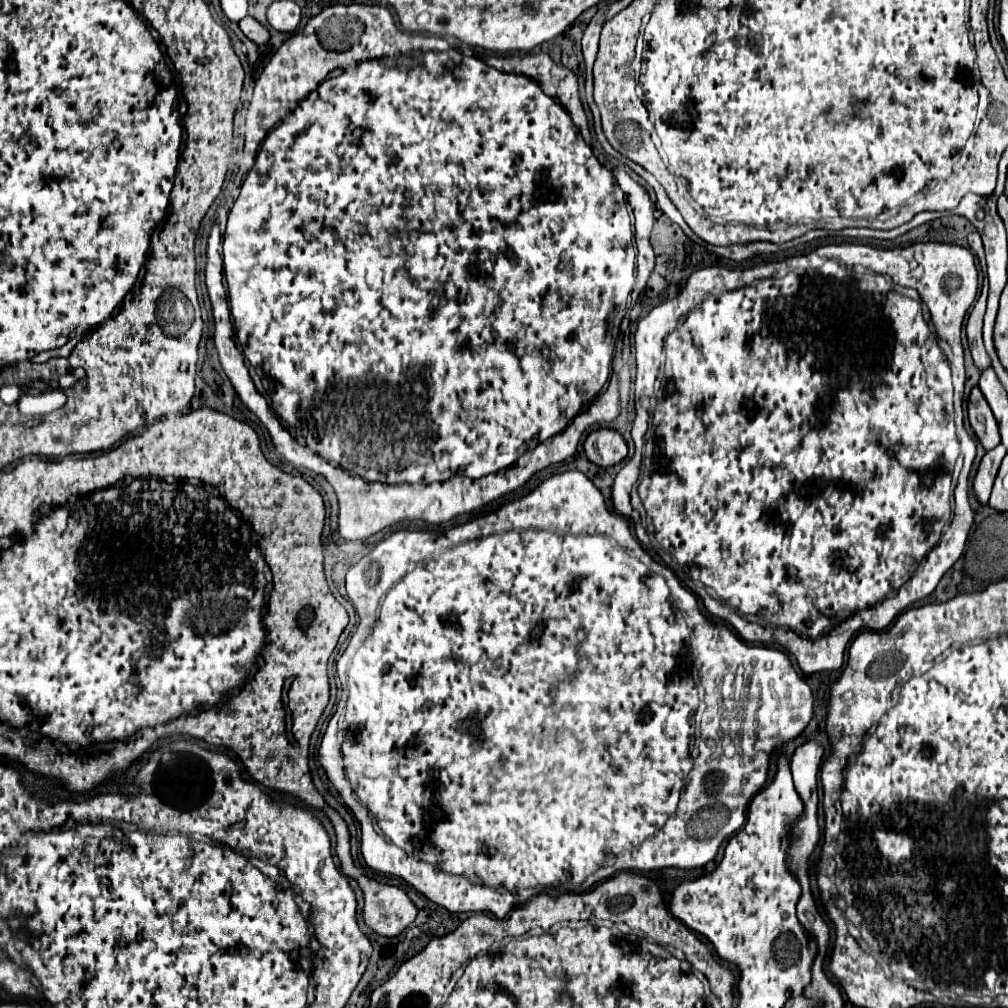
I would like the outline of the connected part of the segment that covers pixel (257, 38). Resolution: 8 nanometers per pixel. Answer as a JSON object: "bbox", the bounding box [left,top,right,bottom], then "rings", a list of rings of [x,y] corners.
{"bbox":[239,17,269,45],"rings":[[[253,17],[241,19],[239,27],[245,33],[245,37],[249,37],[253,43],[257,43],[257,45],[267,45],[269,43],[269,31],[259,21],[255,21]]]}

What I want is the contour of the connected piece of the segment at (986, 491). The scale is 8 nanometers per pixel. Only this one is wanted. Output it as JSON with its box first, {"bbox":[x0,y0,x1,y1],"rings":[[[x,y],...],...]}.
{"bbox":[973,445,1007,503],"rings":[[[997,445],[995,449],[985,453],[985,457],[979,465],[979,471],[977,471],[975,481],[973,481],[973,489],[975,489],[975,495],[981,503],[989,501],[991,487],[993,487],[993,481],[997,477],[997,471],[999,471],[999,465],[1001,465],[1005,453],[1007,453],[1007,449],[1003,445]]]}

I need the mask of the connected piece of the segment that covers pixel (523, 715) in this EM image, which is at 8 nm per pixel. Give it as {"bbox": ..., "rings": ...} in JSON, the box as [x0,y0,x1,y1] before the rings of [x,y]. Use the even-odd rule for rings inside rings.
{"bbox":[319,471,813,919],"rings":[[[567,471],[567,473],[561,473],[561,475],[553,475],[553,477],[551,477],[551,479],[547,479],[547,481],[543,481],[543,483],[541,483],[541,485],[539,485],[539,487],[537,487],[537,489],[535,489],[535,491],[531,491],[531,493],[529,493],[529,495],[525,495],[525,496],[524,496],[524,497],[521,497],[521,498],[520,498],[520,499],[517,499],[517,500],[514,500],[514,501],[512,501],[512,502],[510,502],[510,503],[508,503],[508,504],[505,504],[505,505],[503,505],[503,506],[501,506],[501,507],[500,507],[500,508],[498,508],[498,509],[497,509],[497,510],[495,510],[495,511],[492,511],[492,512],[489,512],[489,513],[487,513],[487,514],[484,514],[484,515],[482,515],[482,516],[479,516],[479,517],[477,517],[477,518],[476,518],[476,519],[473,519],[473,521],[469,521],[469,523],[463,523],[463,524],[459,524],[459,525],[455,525],[455,526],[453,526],[453,527],[452,527],[452,528],[450,528],[450,529],[449,529],[449,531],[445,531],[445,533],[441,533],[441,535],[433,535],[433,533],[429,533],[429,531],[426,531],[426,530],[425,530],[425,531],[424,531],[424,530],[420,530],[420,531],[419,531],[419,530],[416,530],[416,531],[410,531],[410,530],[398,530],[398,531],[395,531],[395,533],[393,533],[393,535],[389,535],[389,537],[387,537],[387,539],[385,539],[385,541],[381,541],[381,543],[379,543],[379,545],[377,545],[377,547],[375,547],[375,549],[373,549],[373,551],[371,551],[371,553],[369,553],[369,555],[367,555],[367,557],[363,557],[363,559],[361,559],[361,561],[359,561],[359,563],[357,563],[357,565],[353,565],[353,601],[351,601],[351,603],[353,603],[353,607],[355,607],[355,611],[357,611],[357,615],[359,615],[359,627],[357,627],[357,631],[355,631],[355,635],[353,635],[353,637],[351,637],[351,643],[349,643],[349,644],[348,644],[348,646],[347,646],[347,648],[346,648],[346,650],[345,650],[345,652],[344,652],[344,653],[343,653],[343,655],[341,655],[341,659],[339,659],[339,660],[338,660],[338,661],[337,661],[337,663],[336,663],[336,666],[337,666],[337,676],[338,676],[338,677],[339,677],[339,679],[340,679],[340,681],[341,681],[341,684],[342,684],[342,690],[343,690],[343,691],[344,691],[344,693],[343,693],[343,694],[342,694],[342,695],[341,695],[341,697],[340,697],[340,700],[339,700],[339,702],[338,702],[338,704],[337,704],[337,711],[336,711],[336,712],[335,712],[335,713],[334,713],[334,716],[333,716],[333,717],[332,717],[332,718],[331,718],[331,719],[330,719],[330,721],[329,721],[329,723],[328,723],[328,726],[327,726],[327,729],[326,729],[326,732],[325,732],[325,734],[324,734],[324,735],[323,735],[323,738],[322,738],[322,741],[321,741],[321,744],[320,744],[320,748],[319,748],[319,761],[321,761],[321,765],[323,765],[323,769],[325,769],[325,771],[327,771],[327,775],[329,775],[329,781],[331,781],[331,783],[333,783],[333,785],[335,785],[335,789],[337,789],[337,791],[339,791],[339,793],[341,793],[341,797],[343,797],[343,801],[345,801],[345,803],[347,803],[347,807],[349,807],[349,809],[351,809],[351,811],[353,811],[353,813],[355,813],[355,817],[357,817],[357,821],[359,821],[359,825],[361,825],[361,853],[363,853],[363,859],[365,859],[365,863],[367,863],[367,865],[369,865],[369,867],[371,867],[371,869],[373,869],[373,871],[379,871],[379,873],[389,873],[389,875],[397,875],[397,877],[401,877],[401,879],[405,879],[405,881],[407,881],[407,883],[409,883],[409,885],[413,885],[413,887],[415,887],[415,889],[417,889],[417,891],[419,891],[419,893],[423,893],[423,895],[425,895],[425,897],[427,897],[427,899],[431,899],[431,901],[433,901],[433,903],[437,903],[437,905],[441,905],[441,907],[445,907],[445,909],[447,909],[447,911],[451,911],[451,913],[461,913],[461,911],[483,911],[483,913],[487,913],[487,911],[489,911],[489,913],[493,913],[493,915],[495,915],[495,917],[499,917],[499,919],[503,919],[503,917],[505,917],[505,915],[507,915],[507,913],[509,913],[509,911],[511,911],[511,909],[515,909],[515,907],[521,907],[521,905],[523,905],[523,903],[527,903],[527,901],[529,901],[529,897],[531,897],[531,895],[537,895],[537,893],[541,893],[541,891],[543,891],[543,889],[547,889],[547,887],[557,887],[557,889],[563,889],[563,885],[559,885],[559,883],[567,883],[567,881],[571,881],[571,883],[575,883],[575,885],[581,885],[581,883],[583,883],[583,881],[585,881],[585,891],[587,891],[587,889],[589,889],[589,887],[591,887],[591,885],[593,885],[593,883],[597,883],[597,881],[601,881],[601,879],[605,879],[605,877],[609,877],[609,875],[613,875],[613,873],[615,873],[615,871],[633,871],[633,873],[641,873],[641,871],[653,871],[653,869],[665,869],[665,867],[681,867],[681,869],[693,869],[693,867],[703,867],[703,865],[705,865],[705,863],[707,863],[707,861],[711,861],[711,859],[713,859],[713,857],[715,857],[715,855],[717,855],[717,849],[719,849],[719,845],[721,845],[721,843],[723,843],[723,839],[725,839],[725,837],[729,837],[729,835],[733,835],[733,833],[735,833],[735,831],[739,831],[739,829],[741,829],[741,827],[743,827],[743,823],[745,823],[745,811],[747,811],[747,807],[749,807],[749,801],[751,801],[751,799],[753,799],[753,795],[755,795],[755,793],[757,793],[757,791],[759,791],[759,789],[761,789],[761,787],[763,787],[763,783],[765,783],[765,781],[767,781],[767,769],[769,769],[769,757],[771,757],[771,753],[773,753],[773,749],[779,749],[779,747],[781,747],[781,745],[783,745],[783,743],[787,743],[787,741],[791,741],[791,739],[795,739],[795,737],[797,737],[797,735],[799,735],[799,733],[801,733],[801,731],[803,731],[803,729],[805,729],[805,727],[807,727],[807,723],[809,723],[809,721],[811,721],[811,717],[813,717],[813,695],[811,695],[811,689],[809,689],[809,685],[807,685],[807,683],[805,683],[805,681],[803,681],[803,679],[801,679],[801,677],[799,677],[799,675],[797,675],[797,671],[795,671],[795,667],[793,667],[793,665],[791,665],[791,661],[789,661],[789,657],[787,657],[787,655],[785,655],[785,653],[783,653],[783,651],[779,651],[779,649],[771,649],[771,647],[753,647],[753,645],[749,645],[749,643],[745,643],[745,641],[743,641],[743,639],[741,639],[741,637],[739,637],[739,635],[737,635],[737,633],[733,633],[733,631],[731,631],[731,629],[729,629],[729,627],[727,627],[727,625],[725,625],[725,623],[717,623],[717,619],[711,619],[711,617],[707,617],[707,615],[703,615],[703,613],[701,613],[701,611],[700,611],[700,609],[699,609],[699,604],[698,604],[698,601],[697,601],[697,597],[693,597],[693,595],[694,595],[694,594],[693,594],[693,593],[691,593],[691,591],[689,591],[689,589],[685,589],[685,587],[684,587],[684,586],[683,586],[683,585],[681,585],[681,583],[680,583],[680,582],[679,582],[679,580],[678,580],[678,578],[677,578],[677,577],[676,577],[676,576],[675,576],[675,575],[673,575],[673,571],[671,571],[671,570],[670,570],[670,569],[669,569],[669,568],[668,568],[668,567],[666,567],[666,566],[662,566],[662,565],[661,565],[661,564],[659,564],[659,563],[657,563],[657,562],[655,562],[655,561],[654,561],[654,560],[653,560],[653,559],[652,559],[652,558],[651,558],[651,556],[650,556],[650,555],[649,555],[649,554],[648,554],[648,553],[647,553],[647,552],[646,552],[646,551],[645,551],[645,550],[644,550],[644,549],[643,549],[643,547],[642,547],[642,546],[641,546],[641,544],[640,544],[640,543],[638,543],[638,541],[635,541],[635,537],[633,537],[633,535],[631,535],[631,529],[629,529],[629,523],[627,523],[627,521],[625,521],[625,519],[623,519],[623,517],[619,517],[619,515],[613,515],[613,513],[611,513],[611,511],[609,511],[609,509],[607,509],[607,505],[605,505],[605,499],[603,499],[603,495],[601,495],[601,491],[599,491],[599,489],[597,489],[597,487],[595,487],[595,485],[593,485],[593,483],[591,483],[591,481],[589,481],[589,479],[587,479],[587,477],[585,477],[585,475],[583,475],[583,473],[579,473],[579,471]],[[700,702],[705,702],[705,705],[706,705],[706,711],[705,711],[705,713],[696,713],[696,711],[697,711],[697,708],[698,708],[698,706],[699,706],[699,703],[700,703]],[[344,714],[345,714],[345,741],[343,741],[343,745],[341,745],[341,719],[339,719],[339,716],[344,716]],[[619,853],[621,853],[621,857],[617,857],[617,861],[613,861],[613,865],[605,865],[605,863],[607,863],[607,861],[611,861],[611,859],[613,859],[613,857],[615,857],[615,855],[619,855]]]}

